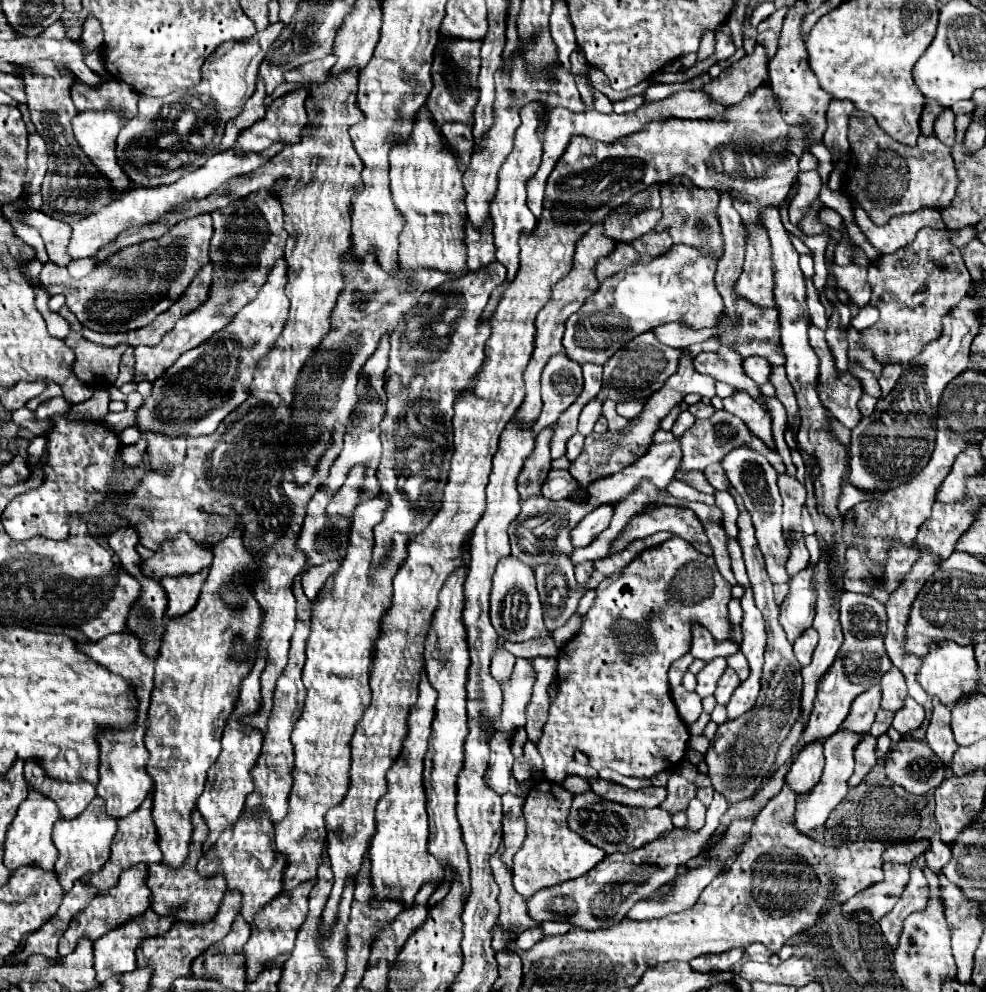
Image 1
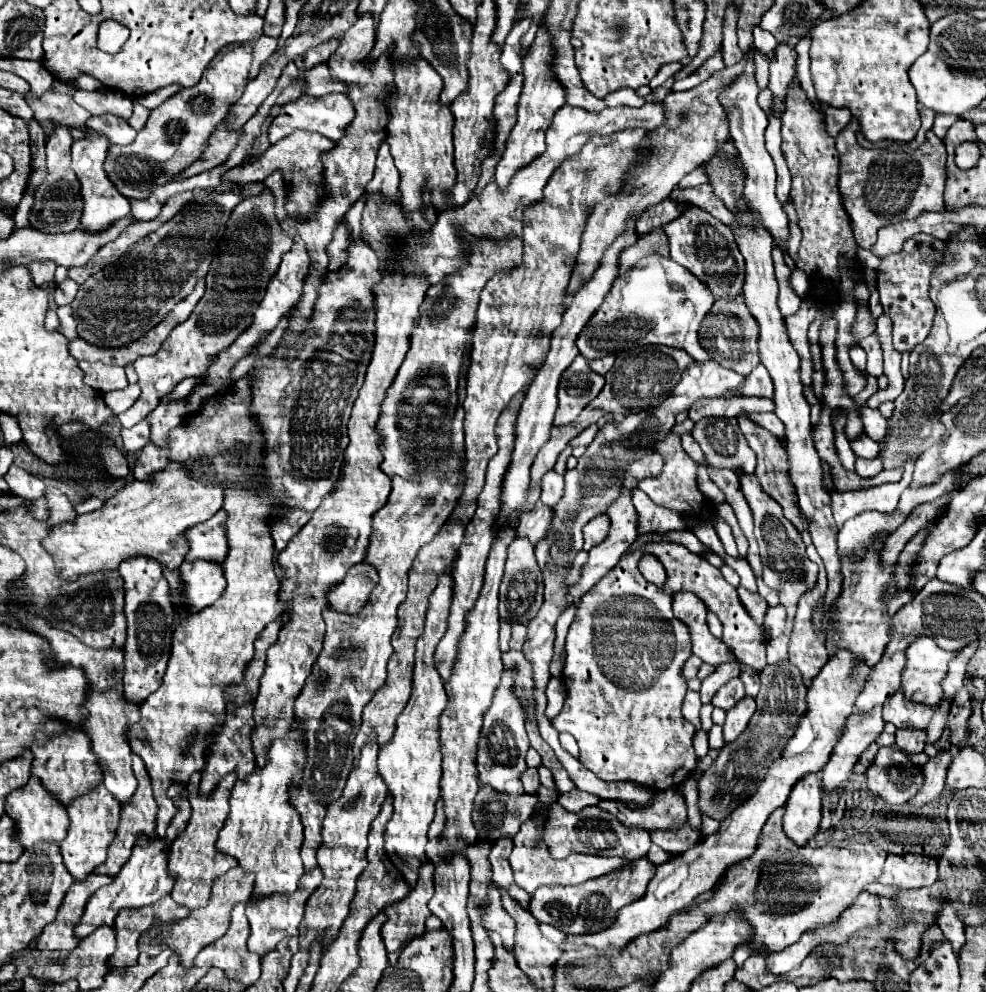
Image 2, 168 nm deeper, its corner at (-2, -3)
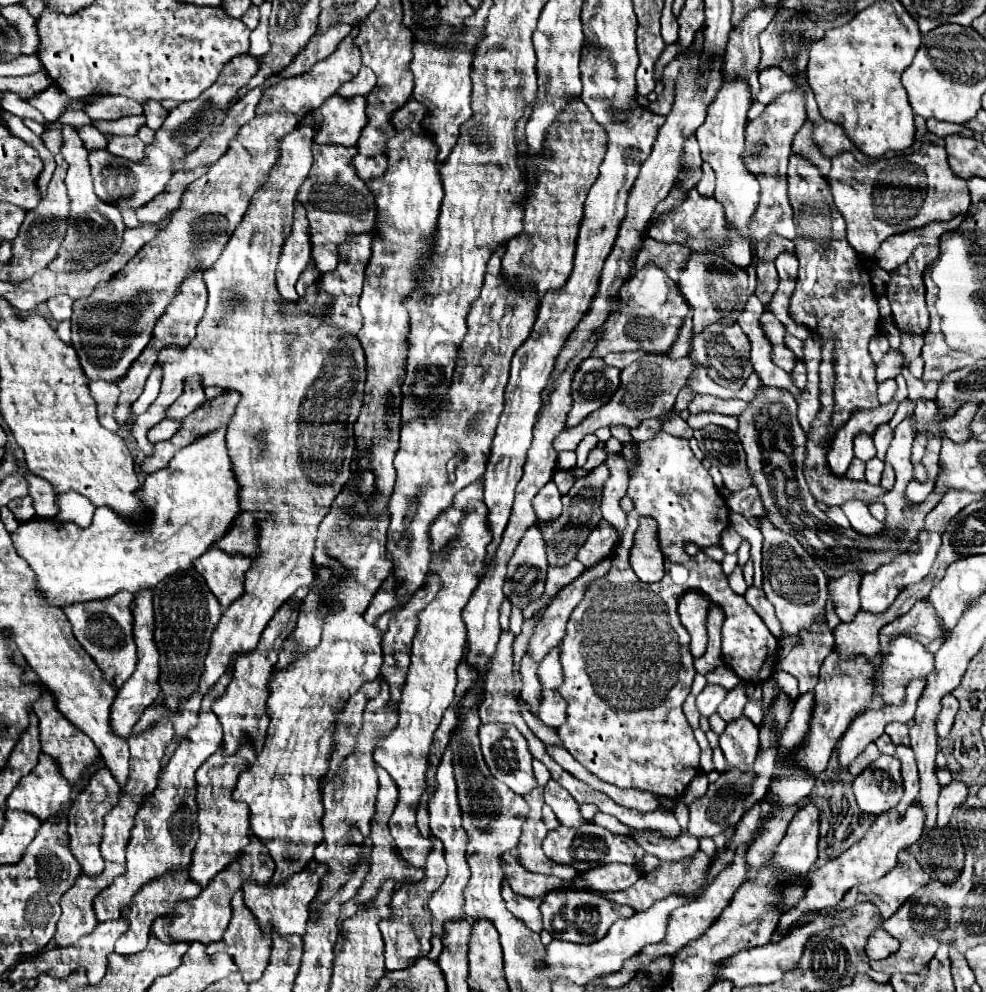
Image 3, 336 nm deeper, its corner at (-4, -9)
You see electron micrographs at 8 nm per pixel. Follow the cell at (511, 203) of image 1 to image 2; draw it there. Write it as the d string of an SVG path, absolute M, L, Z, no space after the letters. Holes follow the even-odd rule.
M540 24L534 44L524 58L524 88L522 88L520 102L518 102L518 120L516 120L514 130L510 132L510 138L506 140L504 154L496 166L496 182L500 188L508 186L510 178L514 176L518 168L530 164L534 158L538 158L546 150L544 132L548 130L556 110L560 110L566 104L566 90L562 90L554 74L550 74L552 60L554 60L554 46L550 42L550 32L546 30L546 26Z

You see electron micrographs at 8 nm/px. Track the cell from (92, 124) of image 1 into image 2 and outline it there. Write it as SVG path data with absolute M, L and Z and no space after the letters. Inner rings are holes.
M90 134L86 140L78 140L78 142L72 144L70 168L78 176L80 196L82 196L82 202L84 202L84 210L82 210L82 218L80 218L80 230L90 230L90 232L108 230L116 220L128 216L128 212L130 212L128 198L118 194L118 190L108 180L108 176L102 168L104 160L106 160L108 146L110 146L110 142L104 136L98 136L98 134Z

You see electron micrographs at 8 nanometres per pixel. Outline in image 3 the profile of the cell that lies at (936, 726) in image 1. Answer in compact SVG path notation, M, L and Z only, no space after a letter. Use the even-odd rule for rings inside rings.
M914 800L914 804L910 804L906 808L904 814L898 814L894 808L880 814L874 822L874 826L866 832L866 836L856 842L852 848L848 848L846 852L842 852L840 856L828 860L822 868L814 870L810 874L810 884L806 890L806 896L802 898L800 904L796 904L792 910L788 910L782 918L780 924L772 936L772 942L778 942L780 936L806 912L806 910L822 910L822 908L832 908L836 906L844 894L854 888L856 884L864 884L864 882L874 882L878 878L882 878L886 872L890 872L898 860L898 852L908 848L910 844L914 844L922 830L924 830L924 822L926 822L926 812L924 808Z

